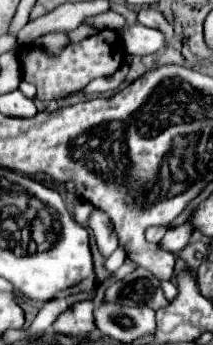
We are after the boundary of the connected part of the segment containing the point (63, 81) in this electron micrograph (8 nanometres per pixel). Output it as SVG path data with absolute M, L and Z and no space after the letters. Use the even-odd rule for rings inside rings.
M101 29L95 35L79 41L79 43L65 45L61 49L61 53L57 53L57 57L55 55L51 57L49 51L35 49L35 45L21 45L17 57L21 63L23 79L37 87L35 97L41 101L51 101L51 99L67 97L69 93L81 91L89 81L93 81L97 77L115 73L123 63L123 55L125 55L125 49L119 39L119 33L113 29Z

